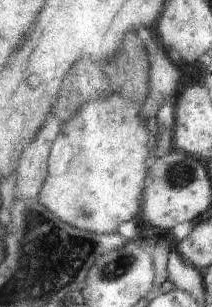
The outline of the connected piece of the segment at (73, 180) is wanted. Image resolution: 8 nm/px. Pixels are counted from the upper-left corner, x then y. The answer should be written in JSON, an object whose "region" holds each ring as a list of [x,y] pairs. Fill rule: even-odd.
{"region":[[[107,94],[89,102],[83,112],[63,128],[59,140],[55,142],[51,154],[51,176],[47,178],[45,190],[41,192],[41,202],[61,220],[95,232],[113,234],[121,228],[121,224],[142,216],[145,206],[143,182],[147,180],[147,160],[151,156],[151,148],[149,130],[139,114],[141,106],[121,94]]]}

